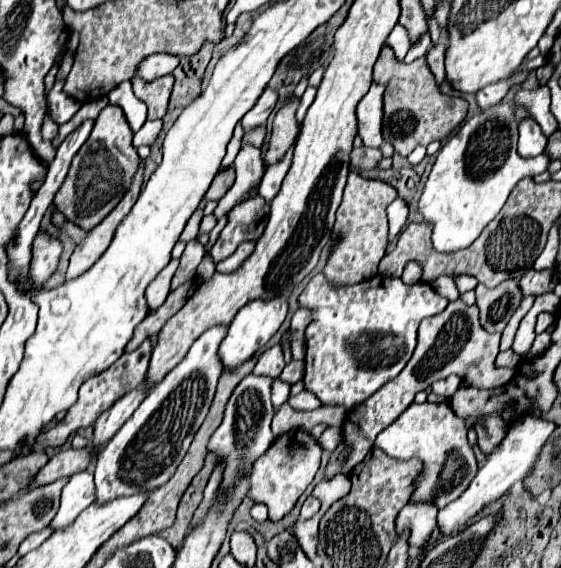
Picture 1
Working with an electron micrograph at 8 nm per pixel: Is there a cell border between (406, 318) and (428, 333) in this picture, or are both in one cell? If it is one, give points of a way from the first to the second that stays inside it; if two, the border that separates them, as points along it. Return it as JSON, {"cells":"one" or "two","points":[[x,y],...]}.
{"cells":"two","points":[[396,377],[413,357],[417,347],[418,329],[421,322],[441,314],[443,310],[446,310],[449,302]]}

